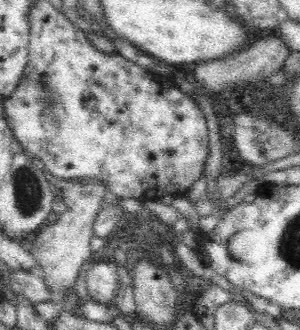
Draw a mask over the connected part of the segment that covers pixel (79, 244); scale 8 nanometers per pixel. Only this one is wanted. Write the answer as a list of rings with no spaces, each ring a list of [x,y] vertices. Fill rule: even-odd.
[[[48,174],[47,178],[57,199],[65,205],[65,210],[58,214],[56,221],[41,226],[27,242],[27,248],[43,269],[49,291],[52,291],[52,287],[58,287],[58,291],[65,295],[74,287],[82,263],[92,255],[90,238],[93,236],[93,225],[108,191],[99,177],[63,180]]]

